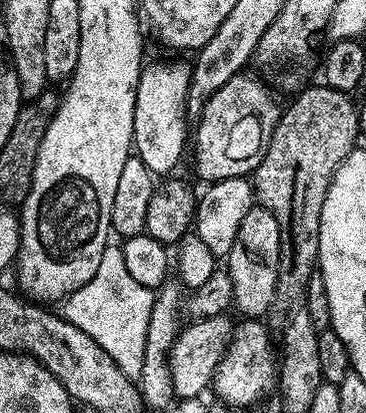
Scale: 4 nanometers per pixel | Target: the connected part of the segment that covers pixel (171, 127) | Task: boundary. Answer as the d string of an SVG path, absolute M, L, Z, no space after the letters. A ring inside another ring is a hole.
M154 64L143 67L138 80L138 93L134 103L133 151L148 166L155 177L162 178L182 160L186 148L186 97L190 94L190 72L173 68L170 64ZM166 172L166 173L165 173Z

